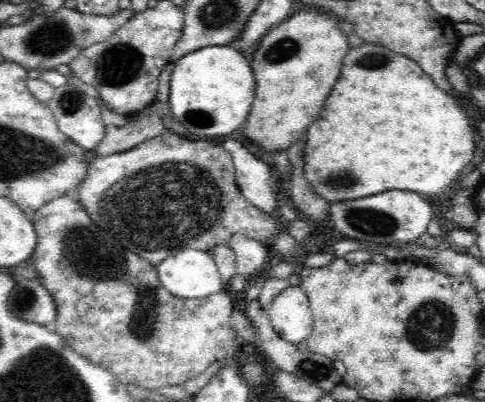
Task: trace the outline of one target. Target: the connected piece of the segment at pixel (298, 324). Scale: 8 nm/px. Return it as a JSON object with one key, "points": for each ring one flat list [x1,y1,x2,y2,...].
{"points":[[290,286,279,293,268,311,268,316,273,329,281,339,289,343,306,341,314,328,310,302,300,286]]}

